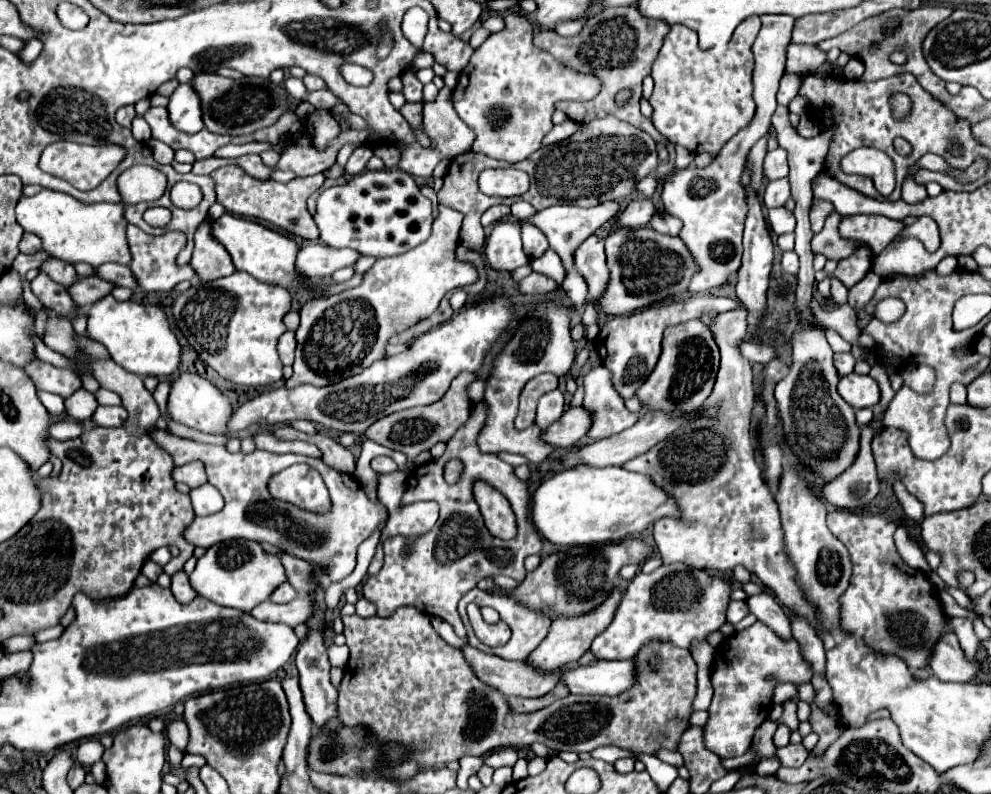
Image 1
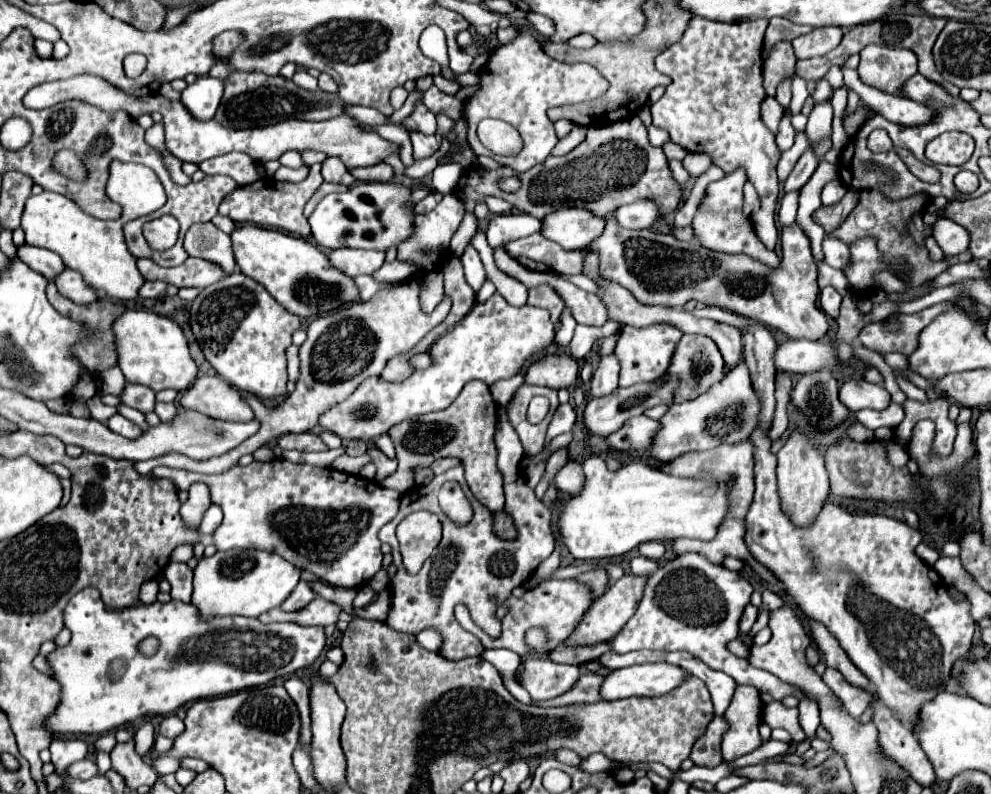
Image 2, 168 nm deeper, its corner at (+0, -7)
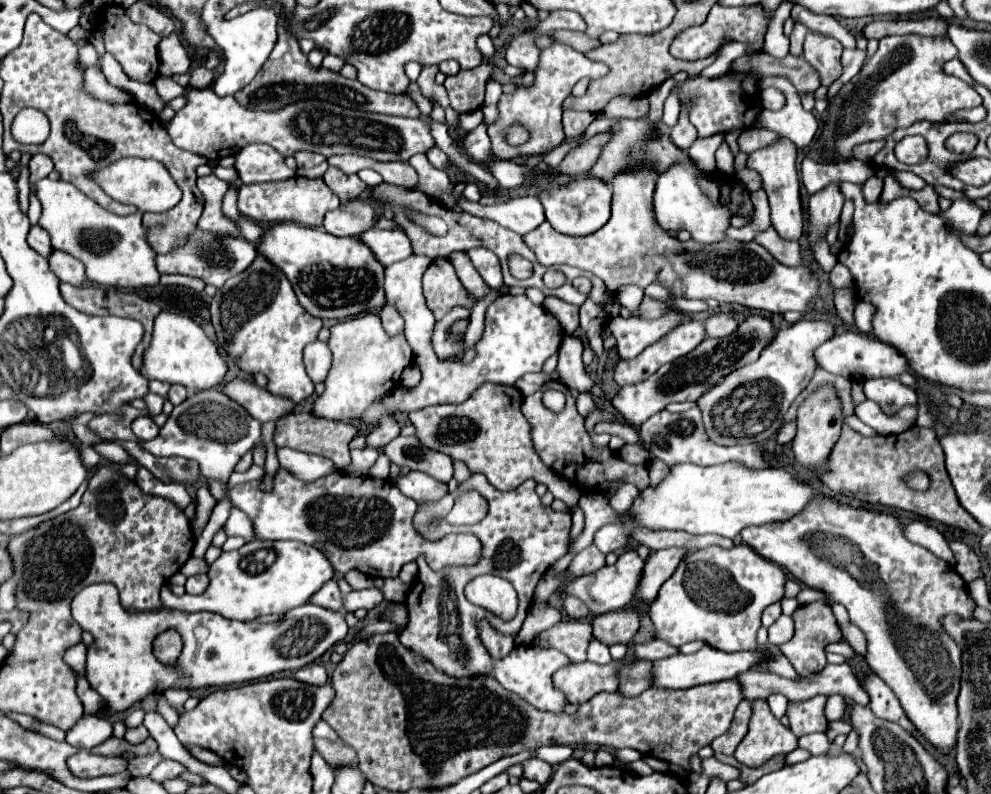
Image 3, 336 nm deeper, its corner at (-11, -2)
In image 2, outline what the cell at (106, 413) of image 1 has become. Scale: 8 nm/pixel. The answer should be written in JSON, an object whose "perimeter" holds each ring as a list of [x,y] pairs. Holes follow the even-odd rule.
{"perimeter":[[[112,415],[112,417],[106,421],[106,427],[108,427],[110,431],[122,435],[122,437],[128,437],[128,439],[136,439],[136,437],[142,435],[140,429],[138,429],[136,425],[132,425],[132,421],[128,421],[128,419],[120,417],[120,415]]]}

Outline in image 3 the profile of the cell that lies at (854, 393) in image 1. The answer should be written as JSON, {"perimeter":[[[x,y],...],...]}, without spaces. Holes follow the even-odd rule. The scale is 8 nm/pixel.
{"perimeter":[[[875,378],[865,380],[863,384],[865,396],[879,404],[885,414],[895,414],[903,406],[917,406],[917,392],[895,378]]]}

